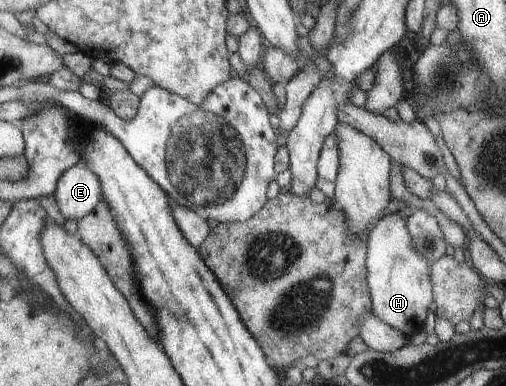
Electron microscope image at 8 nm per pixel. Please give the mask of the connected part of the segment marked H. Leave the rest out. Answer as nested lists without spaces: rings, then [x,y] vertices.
[[[399,211],[388,214],[374,224],[367,241],[367,260],[367,281],[373,302],[373,314],[382,322],[396,328],[408,340],[419,331],[424,331],[424,322],[429,314],[430,304],[433,302],[431,266],[426,259],[416,254],[416,248],[412,246],[412,238],[406,228],[406,219],[400,216]]]

